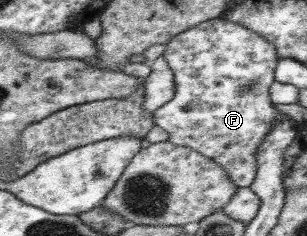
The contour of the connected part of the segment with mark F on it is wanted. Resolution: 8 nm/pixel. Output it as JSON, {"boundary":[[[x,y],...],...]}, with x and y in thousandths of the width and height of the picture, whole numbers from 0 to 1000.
{"boundary":[[[726,68],[603,123],[537,191],[528,233],[567,318],[570,407],[498,479],[505,525],[550,568],[550,597],[658,644],[717,691],[765,784],[811,792],[840,737],[840,631],[909,504],[879,411],[879,364],[899,347],[896,301],[915,254],[906,199],[788,97]]]}

